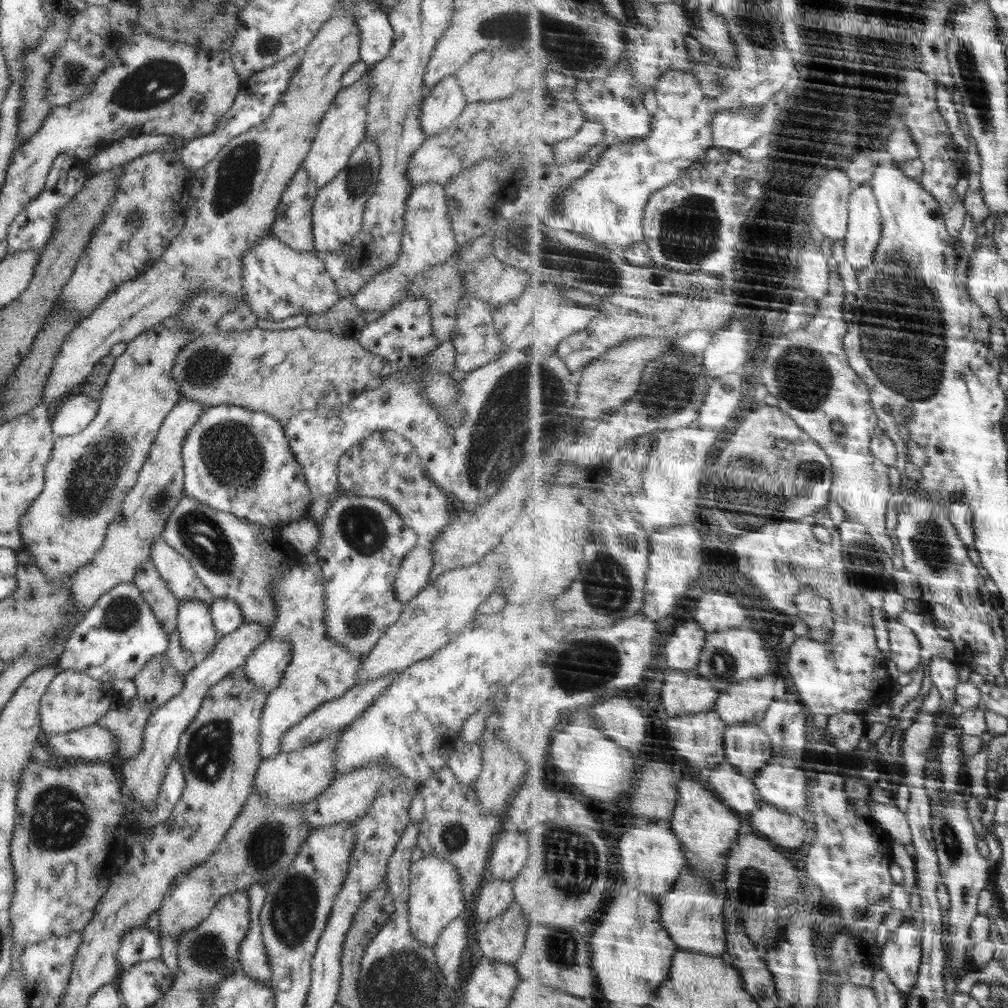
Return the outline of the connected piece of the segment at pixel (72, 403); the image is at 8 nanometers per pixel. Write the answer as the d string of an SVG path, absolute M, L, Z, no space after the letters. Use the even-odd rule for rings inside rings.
M84 393L68 395L51 411L51 429L56 437L82 432L96 416L99 401Z

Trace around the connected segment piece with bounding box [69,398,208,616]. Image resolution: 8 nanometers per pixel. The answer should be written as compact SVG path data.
M181 398L165 416L158 434L140 469L136 484L124 498L120 512L109 525L103 546L92 561L76 571L71 578L71 599L75 612L83 616L111 588L120 583L132 583L135 572L152 560L152 543L162 537L166 520L184 496L182 445L190 427L208 408L195 400Z

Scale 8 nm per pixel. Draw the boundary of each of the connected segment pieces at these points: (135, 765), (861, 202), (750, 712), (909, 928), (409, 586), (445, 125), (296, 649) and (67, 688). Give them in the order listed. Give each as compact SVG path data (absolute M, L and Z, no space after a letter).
M244 622L235 632L219 637L212 652L183 677L182 690L166 704L160 705L148 717L143 730L143 743L137 756L125 759L122 766L124 786L130 790L139 806L153 806L165 779L171 760L176 757L179 740L200 710L207 692L234 669L241 668L249 656L270 635L256 624Z
M870 183L858 185L852 193L851 209L849 218L849 231L845 238L845 252L848 260L864 272L866 266L874 264L876 260L876 251L879 250L879 244L883 240L883 212L881 211L878 197L875 189Z
M766 675L733 684L719 696L716 710L727 725L760 724L776 699L776 682Z
M918 920L904 921L890 940L877 953L879 966L890 975L894 984L909 996L918 985L922 970L924 949L923 925Z
M417 544L402 560L396 580L395 595L401 602L416 596L429 582L432 571L432 551L430 545Z
M446 76L440 83L425 93L419 121L425 135L434 136L454 126L468 102L456 84L455 76Z
M314 552L303 555L294 564L288 564L279 580L276 579L271 584L271 588L275 588L273 597L278 617L274 622L271 636L291 646L292 658L279 684L268 694L261 714L259 741L262 759L278 753L280 737L295 724L300 723L307 714L356 686L360 665L366 656L352 654L342 644L334 642L326 635L328 632L324 625L326 598L319 558Z
M72 669L61 670L50 681L39 704L42 733L43 735L64 734L92 726L110 710L110 704L114 700L118 700L118 696L116 696L112 683L96 680Z

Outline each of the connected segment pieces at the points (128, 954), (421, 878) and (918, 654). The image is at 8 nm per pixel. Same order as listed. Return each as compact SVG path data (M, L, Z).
M146 926L129 930L117 950L117 963L121 971L128 972L137 963L161 958L161 944L158 931Z
M424 854L410 865L408 922L410 932L420 944L435 946L436 939L449 922L462 916L466 910L466 898L461 878L455 866L436 854Z
M891 620L891 659L897 664L898 669L905 673L913 674L922 664L926 654L923 644L916 632L899 620Z

